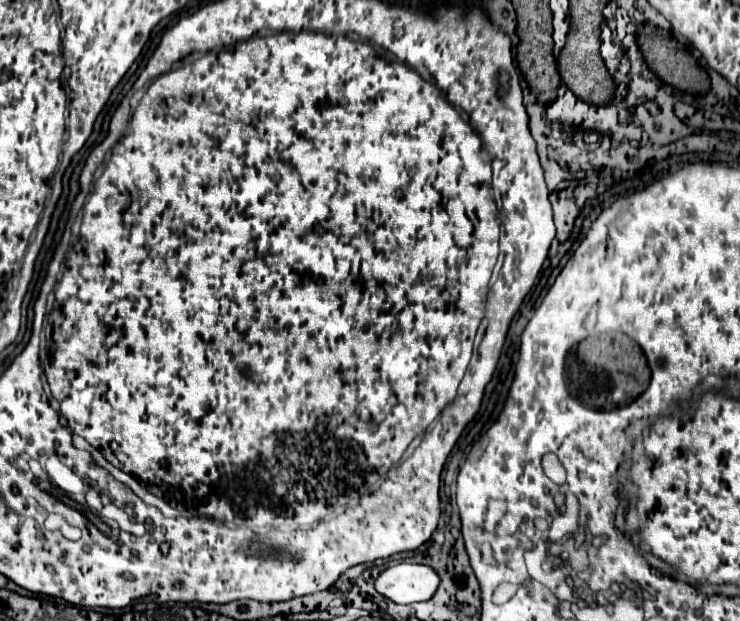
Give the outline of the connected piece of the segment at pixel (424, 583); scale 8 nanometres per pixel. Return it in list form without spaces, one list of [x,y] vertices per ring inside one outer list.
[[[399,563],[385,569],[375,581],[375,589],[399,605],[427,601],[439,589],[439,573],[429,565]]]

